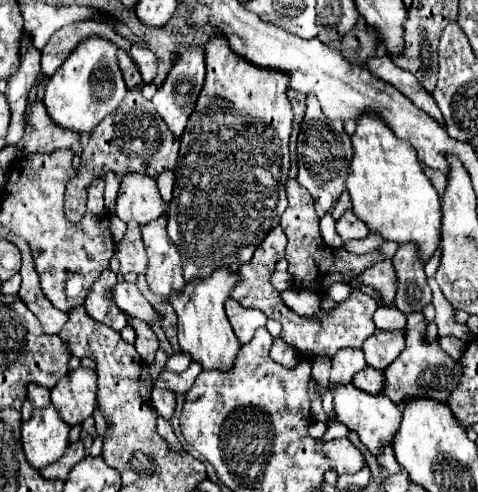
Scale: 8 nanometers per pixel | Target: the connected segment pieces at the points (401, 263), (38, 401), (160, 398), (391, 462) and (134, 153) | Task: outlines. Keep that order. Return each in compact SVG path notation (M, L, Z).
M400 243L396 255L392 257L398 275L396 307L406 315L412 311L422 311L432 299L432 291L426 283L424 263L416 255L416 243Z
M28 385L28 395L26 395L26 401L22 405L22 421L26 421L34 409L46 407L48 403L50 403L50 391L46 387Z
M154 387L152 393L150 393L150 399L154 403L154 407L170 421L172 413L174 413L174 407L176 407L176 399L174 399L174 393L168 391L168 389L160 389L160 387Z
M384 445L384 447L380 447L380 453L376 455L376 459L378 459L378 463L382 465L382 467L386 467L390 473L398 473L402 467L398 465L398 461L396 461L396 457L394 457L394 451L390 449L390 445Z
M128 91L120 107L90 133L80 159L82 163L78 167L78 175L68 183L64 203L66 217L74 223L78 223L84 215L86 191L94 177L104 175L108 169L112 169L118 177L122 177L128 171L156 177L164 169L174 169L178 159L178 139L176 135L172 135L172 131L168 131L166 123L160 119L160 115L156 115L156 109L148 99L142 97L142 93Z

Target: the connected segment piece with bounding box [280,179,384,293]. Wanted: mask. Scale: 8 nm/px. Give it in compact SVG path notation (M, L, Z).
M296 179L286 181L286 195L288 195L288 209L284 211L280 219L280 227L284 229L288 237L286 245L286 261L288 261L288 273L292 275L292 285L298 289L306 289L312 293L326 293L332 283L354 283L366 269L372 265L384 261L380 253L366 253L366 255L354 255L348 253L344 247L328 249L324 243L320 229L318 229L318 215L314 211L312 197Z

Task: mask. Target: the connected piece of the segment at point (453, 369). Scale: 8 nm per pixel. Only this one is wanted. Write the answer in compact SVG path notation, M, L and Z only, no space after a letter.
M412 313L408 315L408 325L406 325L406 349L400 353L400 357L384 371L386 373L386 387L384 393L392 401L402 401L408 395L416 397L432 397L446 401L448 395L458 387L460 383L460 363L438 345L438 341L428 341L424 337L426 333L426 319L422 313Z

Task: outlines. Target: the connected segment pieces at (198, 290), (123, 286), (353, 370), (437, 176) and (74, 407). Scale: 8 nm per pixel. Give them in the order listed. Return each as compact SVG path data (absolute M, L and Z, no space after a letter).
M218 269L210 277L192 279L184 285L182 291L172 291L170 303L178 315L178 341L180 349L192 355L192 361L198 361L204 369L230 369L240 343L230 327L230 321L224 313L224 301L230 297L232 287L238 283L238 273L230 269Z
M118 281L118 285L112 291L112 301L124 309L128 315L146 321L146 323L160 323L164 319L164 315L160 315L146 299L144 295L138 291L136 285L126 283L126 281Z
M344 349L338 351L332 357L332 375L330 375L330 383L350 383L352 377L362 371L366 367L366 359L364 359L364 351L362 349Z
M424 167L424 171L426 171L426 175L430 177L430 181L432 181L434 189L438 191L438 195L442 195L442 193L444 193L444 187L446 187L446 177L444 177L440 171L430 169L430 167Z
M78 367L52 389L52 403L68 425L82 423L96 407L96 371Z

